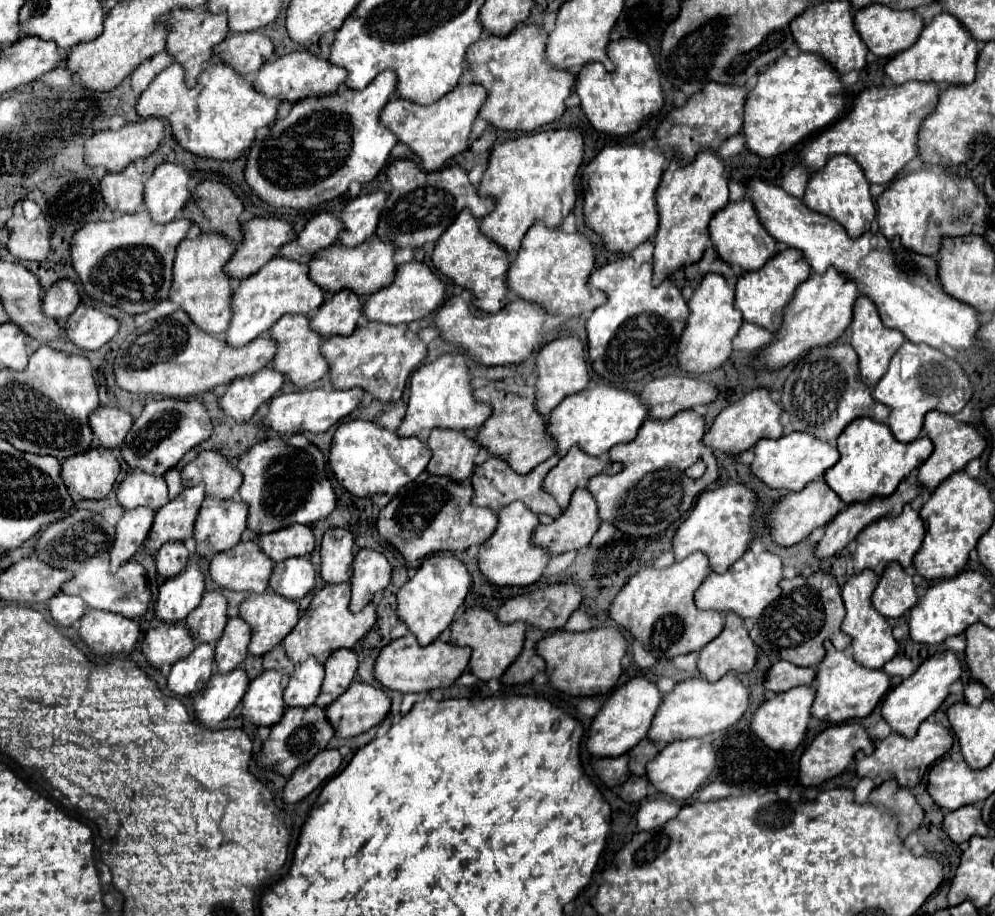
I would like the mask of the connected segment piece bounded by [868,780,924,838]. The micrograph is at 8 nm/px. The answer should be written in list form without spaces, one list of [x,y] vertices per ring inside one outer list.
[[[886,780],[880,786],[876,786],[870,792],[868,800],[872,804],[886,806],[896,814],[900,822],[900,838],[906,838],[912,830],[916,830],[924,818],[924,810],[916,802],[914,794],[908,788],[898,786],[898,782],[894,780]]]

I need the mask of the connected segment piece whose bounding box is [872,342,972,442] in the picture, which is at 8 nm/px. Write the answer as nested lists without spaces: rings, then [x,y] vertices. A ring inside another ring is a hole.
[[[904,342],[900,350],[890,360],[888,372],[880,378],[880,382],[874,386],[872,396],[890,406],[890,430],[892,434],[902,440],[910,442],[920,436],[920,430],[924,426],[924,416],[930,410],[940,410],[946,414],[958,414],[970,400],[972,388],[968,378],[964,376],[964,370],[958,362],[954,362],[948,356],[940,356],[936,350],[930,350],[926,346],[916,346],[912,342]],[[936,358],[936,360],[932,360]],[[956,390],[964,392],[964,398],[956,394]]]

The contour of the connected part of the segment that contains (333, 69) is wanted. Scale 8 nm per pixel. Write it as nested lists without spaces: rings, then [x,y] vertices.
[[[290,52],[286,56],[280,56],[268,64],[264,64],[258,72],[258,76],[254,78],[254,86],[256,90],[260,90],[266,96],[278,96],[286,102],[298,102],[302,98],[308,96],[318,96],[318,94],[332,94],[338,90],[338,86],[346,80],[348,70],[334,66],[328,60],[318,58],[312,52]]]

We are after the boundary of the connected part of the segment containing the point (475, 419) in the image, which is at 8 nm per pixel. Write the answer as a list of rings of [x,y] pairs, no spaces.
[[[442,354],[434,362],[420,366],[410,380],[410,400],[402,426],[396,430],[400,436],[422,436],[432,428],[452,428],[452,430],[474,430],[480,428],[492,414],[490,404],[474,400],[472,374],[466,366],[466,356]]]

